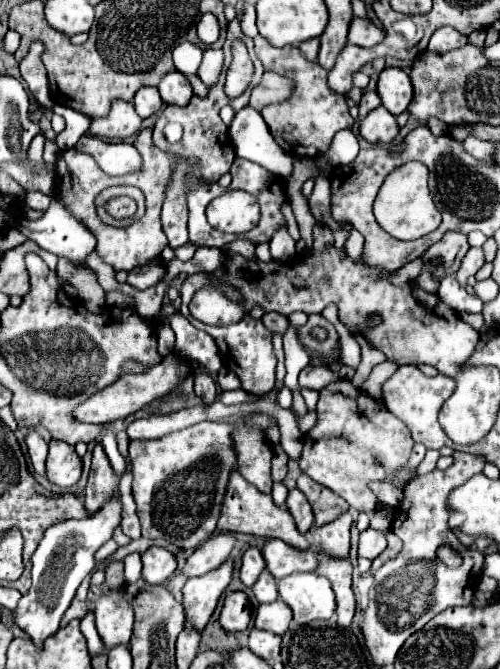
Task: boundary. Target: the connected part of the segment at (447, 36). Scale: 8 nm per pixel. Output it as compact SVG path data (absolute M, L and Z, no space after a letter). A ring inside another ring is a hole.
M442 27L442 29L436 29L434 35L430 37L430 43L428 43L428 49L430 51L436 51L436 53L448 53L452 49L458 49L458 47L464 47L468 43L468 37L458 33L456 29L452 27Z

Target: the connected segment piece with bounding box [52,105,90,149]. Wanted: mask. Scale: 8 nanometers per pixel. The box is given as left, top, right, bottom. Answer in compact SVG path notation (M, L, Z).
M54 105L52 107L54 113L62 115L66 119L66 129L56 137L56 143L60 149L70 149L74 147L74 143L88 131L90 127L90 117L86 117L84 113L78 113L66 105Z

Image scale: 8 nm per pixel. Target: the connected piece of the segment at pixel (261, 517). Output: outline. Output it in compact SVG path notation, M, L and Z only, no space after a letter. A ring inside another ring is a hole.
M236 469L230 475L230 485L228 485L224 503L222 503L222 515L218 519L218 529L230 531L230 533L252 533L252 535L260 535L260 537L278 537L278 539L282 539L298 549L310 547L308 541L302 537L302 533L298 533L292 515L286 509L276 507L270 495L260 493Z

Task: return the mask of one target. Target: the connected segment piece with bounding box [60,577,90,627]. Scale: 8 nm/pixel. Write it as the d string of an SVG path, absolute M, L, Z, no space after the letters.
M86 577L86 581L82 581L82 585L78 587L78 593L74 595L74 601L70 603L70 609L66 609L66 613L62 615L62 627L72 621L72 619L82 619L88 613L88 605L86 605L86 593L90 587L90 577Z

